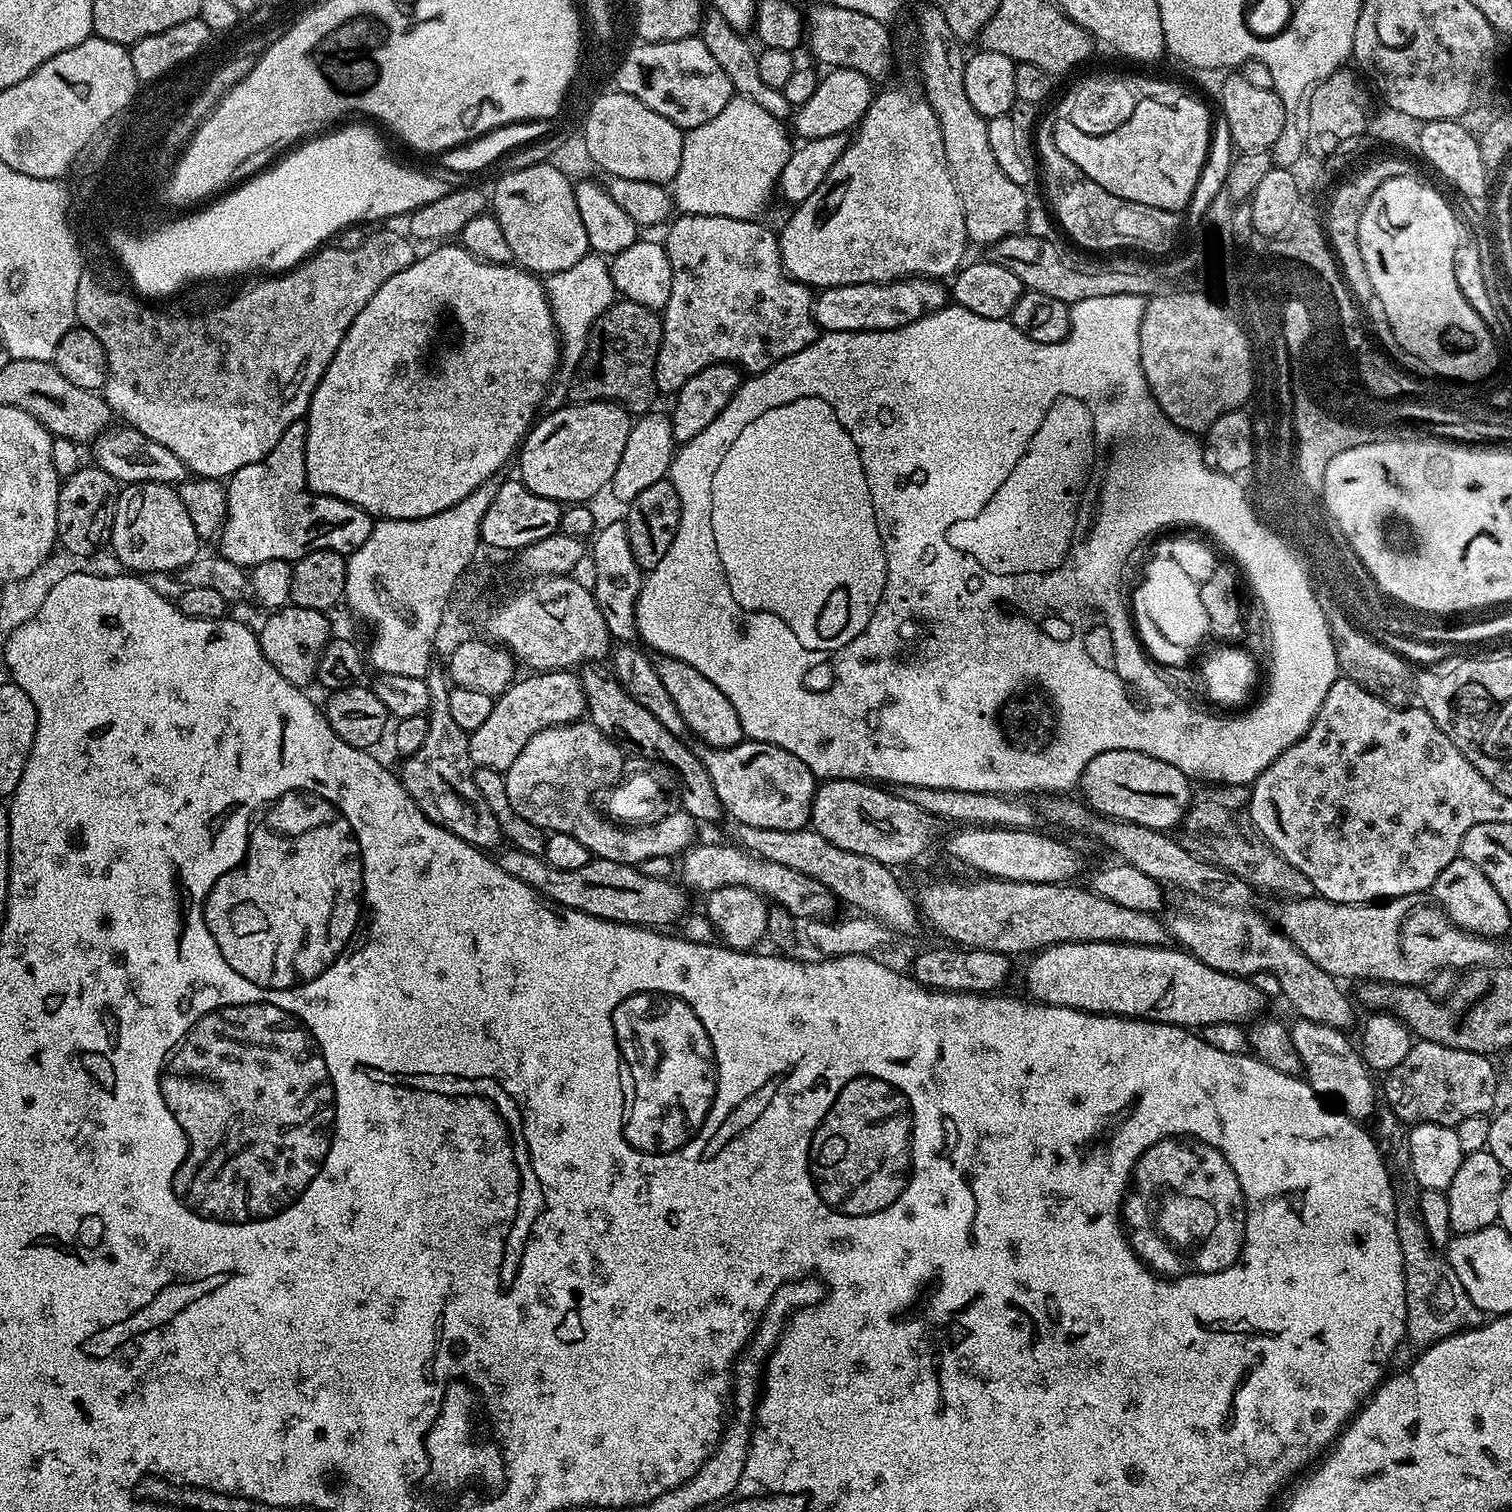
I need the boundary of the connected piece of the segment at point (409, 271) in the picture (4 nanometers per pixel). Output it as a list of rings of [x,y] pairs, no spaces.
[[[444,242],[433,248],[436,249],[433,252],[426,253],[425,256],[424,253],[417,255],[415,262],[410,266],[406,266],[406,270],[398,270],[398,274],[394,274],[394,278],[390,278],[390,282],[384,283],[378,290],[378,294],[374,294],[374,298],[370,298],[370,302],[366,302],[366,306],[362,306],[362,314],[358,314],[358,318],[354,318],[350,330],[346,330],[346,338],[342,338],[342,346],[338,346],[338,354],[334,354],[326,374],[318,382],[306,413],[308,437],[306,438],[304,461],[306,462],[308,487],[321,496],[337,496],[340,500],[350,502],[373,518],[417,520],[418,518],[433,516],[458,502],[462,502],[462,498],[466,498],[471,492],[478,490],[478,486],[482,486],[487,480],[493,479],[497,475],[495,472],[507,462],[511,454],[513,457],[524,437],[527,436],[529,428],[532,427],[538,413],[541,411],[544,395],[548,393],[548,385],[552,383],[556,370],[560,366],[560,335],[556,332],[556,323],[548,305],[548,294],[544,291],[541,277],[531,272],[526,272],[523,268],[513,266],[512,264],[491,264],[485,260],[479,260],[478,257],[467,252],[464,247],[456,242]]]

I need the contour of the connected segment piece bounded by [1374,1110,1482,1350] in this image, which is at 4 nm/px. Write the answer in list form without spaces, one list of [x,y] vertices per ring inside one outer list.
[[[1387,1110],[1377,1111],[1374,1117],[1374,1136],[1380,1146],[1380,1153],[1390,1178],[1390,1190],[1394,1194],[1394,1218],[1398,1230],[1398,1246],[1402,1246],[1402,1262],[1404,1263],[1404,1277],[1406,1278],[1406,1314],[1408,1315],[1407,1339],[1417,1344],[1417,1349],[1423,1350],[1429,1344],[1436,1344],[1442,1338],[1453,1336],[1455,1332],[1463,1332],[1466,1328],[1478,1328],[1482,1323],[1482,1313],[1476,1309],[1474,1302],[1462,1290],[1462,1282],[1454,1274],[1447,1259],[1440,1256],[1434,1247],[1432,1239],[1426,1234],[1422,1226],[1422,1210],[1420,1209],[1420,1193],[1422,1191],[1418,1178],[1414,1178],[1414,1170],[1410,1162],[1410,1146],[1408,1145],[1408,1132],[1406,1126],[1394,1113]]]

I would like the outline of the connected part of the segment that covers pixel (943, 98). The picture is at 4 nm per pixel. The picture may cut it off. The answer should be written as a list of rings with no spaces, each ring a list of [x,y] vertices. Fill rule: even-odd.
[[[928,2],[916,16],[916,28],[920,31],[920,80],[924,83],[922,95],[938,118],[942,130],[942,146],[946,150],[946,162],[952,175],[958,198],[962,202],[962,214],[966,218],[966,234],[973,245],[991,246],[1002,238],[1017,235],[1028,216],[1028,196],[1021,185],[1010,182],[1002,174],[1002,166],[994,159],[990,142],[986,138],[988,120],[970,106],[966,98],[964,61],[961,41],[946,26],[946,18],[935,3]]]

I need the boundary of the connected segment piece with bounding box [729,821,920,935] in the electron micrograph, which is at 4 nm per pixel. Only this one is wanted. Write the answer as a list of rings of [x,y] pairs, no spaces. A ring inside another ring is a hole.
[[[731,821],[730,832],[741,847],[764,860],[778,862],[810,874],[822,882],[839,901],[854,907],[859,913],[881,922],[890,931],[900,934],[912,934],[920,923],[919,909],[915,897],[906,892],[894,876],[889,865],[876,862],[866,855],[851,853],[829,842],[811,828],[799,828],[794,831],[769,830],[765,827],[749,826]]]

